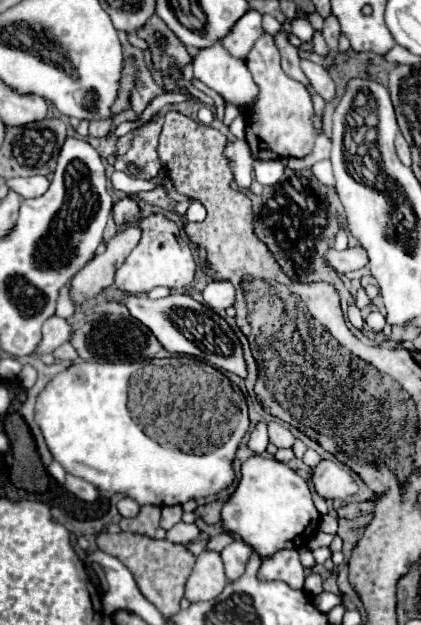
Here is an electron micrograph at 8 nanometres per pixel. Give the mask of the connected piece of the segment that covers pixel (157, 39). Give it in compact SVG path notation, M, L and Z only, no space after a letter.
M153 16L153 20L145 24L145 28L139 28L137 36L149 44L151 62L157 72L183 70L193 62L193 56L159 16Z

